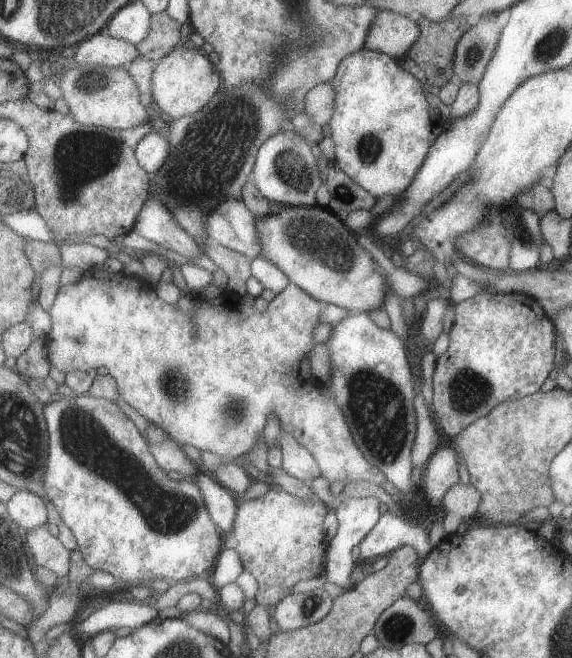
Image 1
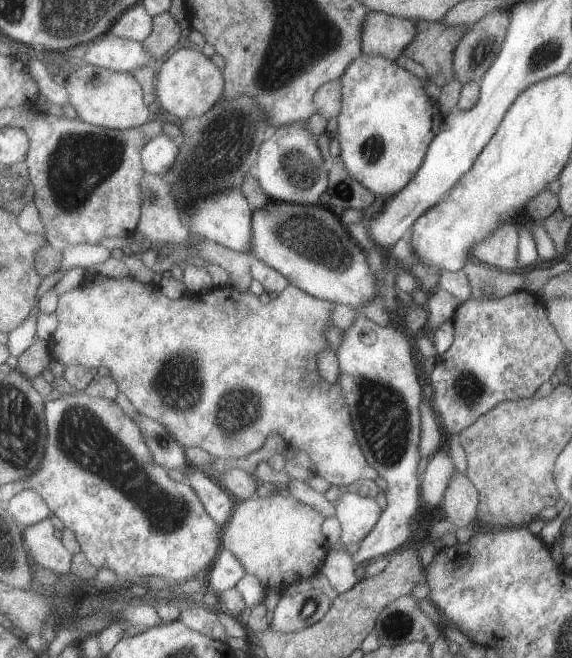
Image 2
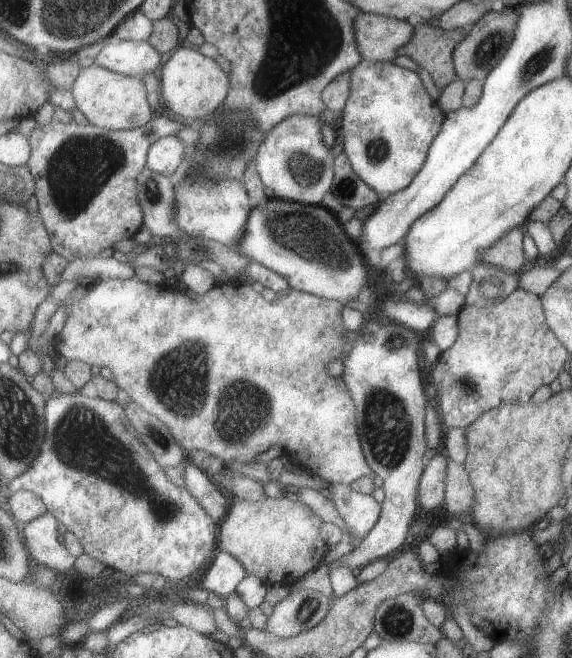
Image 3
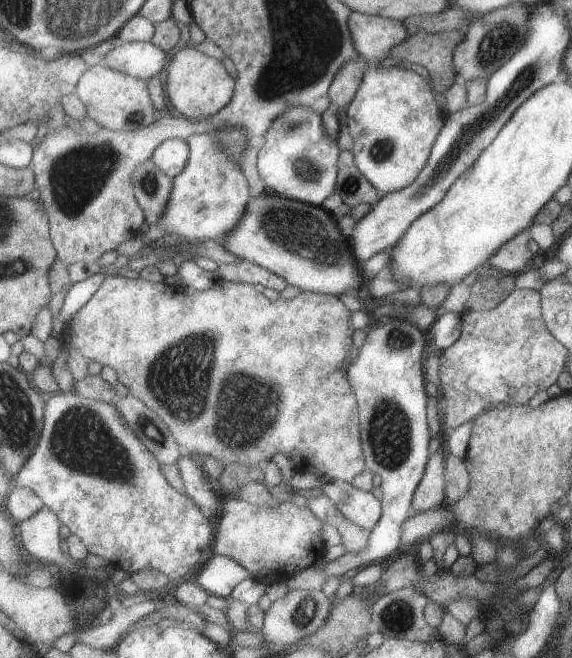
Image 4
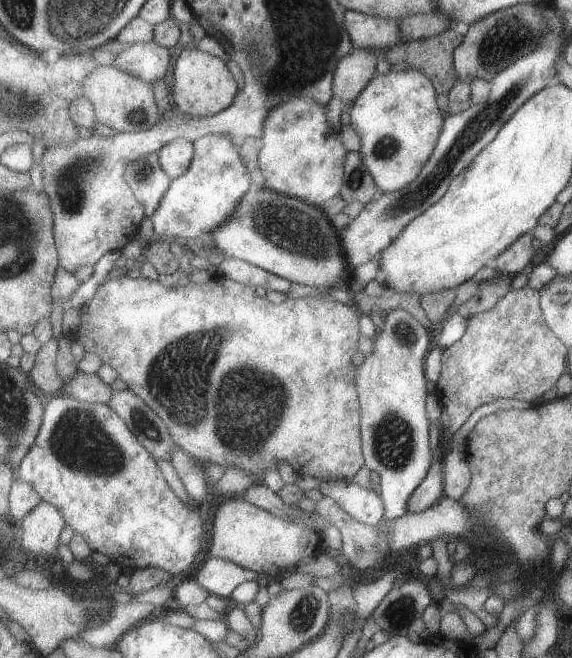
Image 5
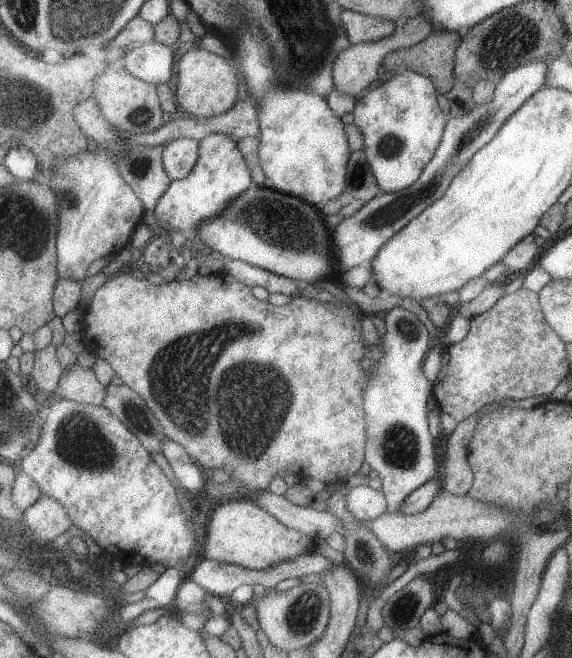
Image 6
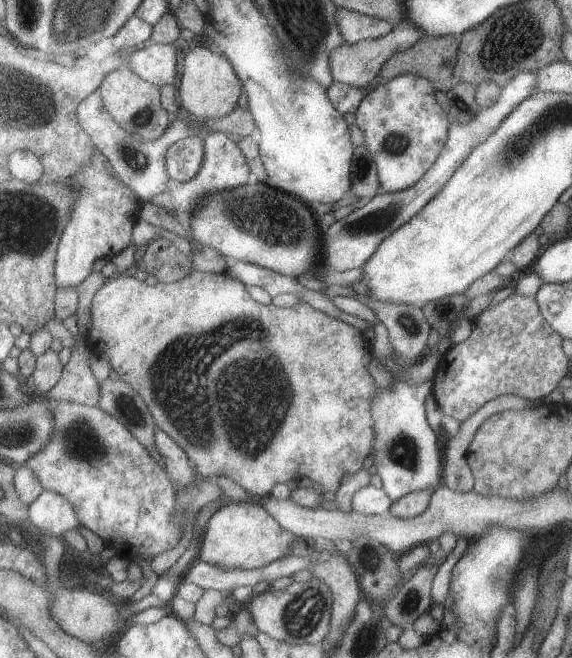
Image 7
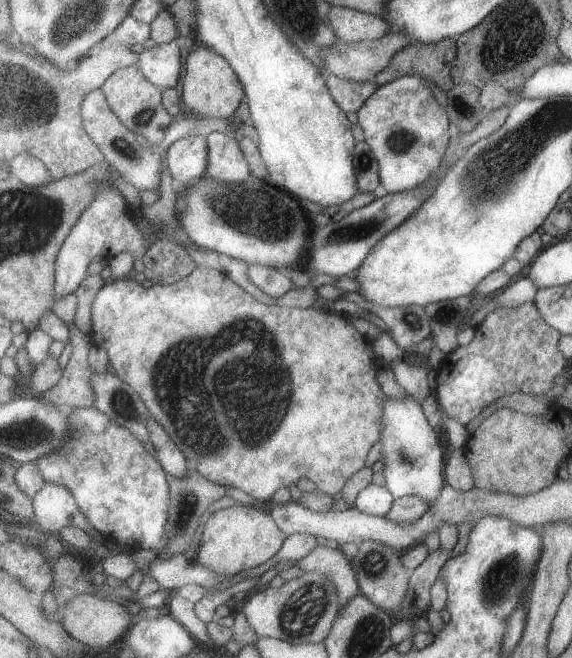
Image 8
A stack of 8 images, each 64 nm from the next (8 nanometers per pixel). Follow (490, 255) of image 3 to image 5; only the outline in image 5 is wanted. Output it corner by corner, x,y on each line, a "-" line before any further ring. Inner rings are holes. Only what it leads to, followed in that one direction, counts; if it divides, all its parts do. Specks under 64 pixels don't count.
531,232
522,234
512,246
508,246
496,260
492,261
493,266
501,274
510,275
521,273
534,256
533,240
534,236

